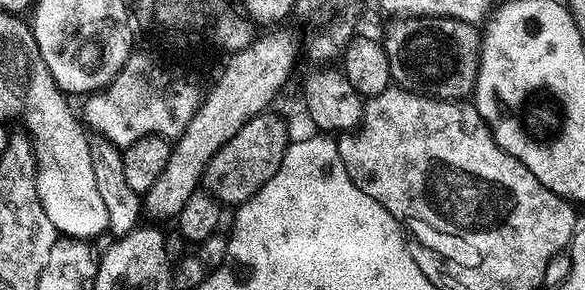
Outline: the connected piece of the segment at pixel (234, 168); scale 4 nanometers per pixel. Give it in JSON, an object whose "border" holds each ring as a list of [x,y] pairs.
{"border":[[[266,111],[261,116],[250,118],[250,122],[246,122],[246,126],[242,126],[242,130],[238,130],[238,134],[234,134],[234,138],[230,138],[214,158],[210,158],[208,167],[204,169],[203,183],[222,205],[243,204],[255,192],[262,190],[267,180],[274,178],[288,149],[290,135],[283,118],[272,115],[271,111]]]}

